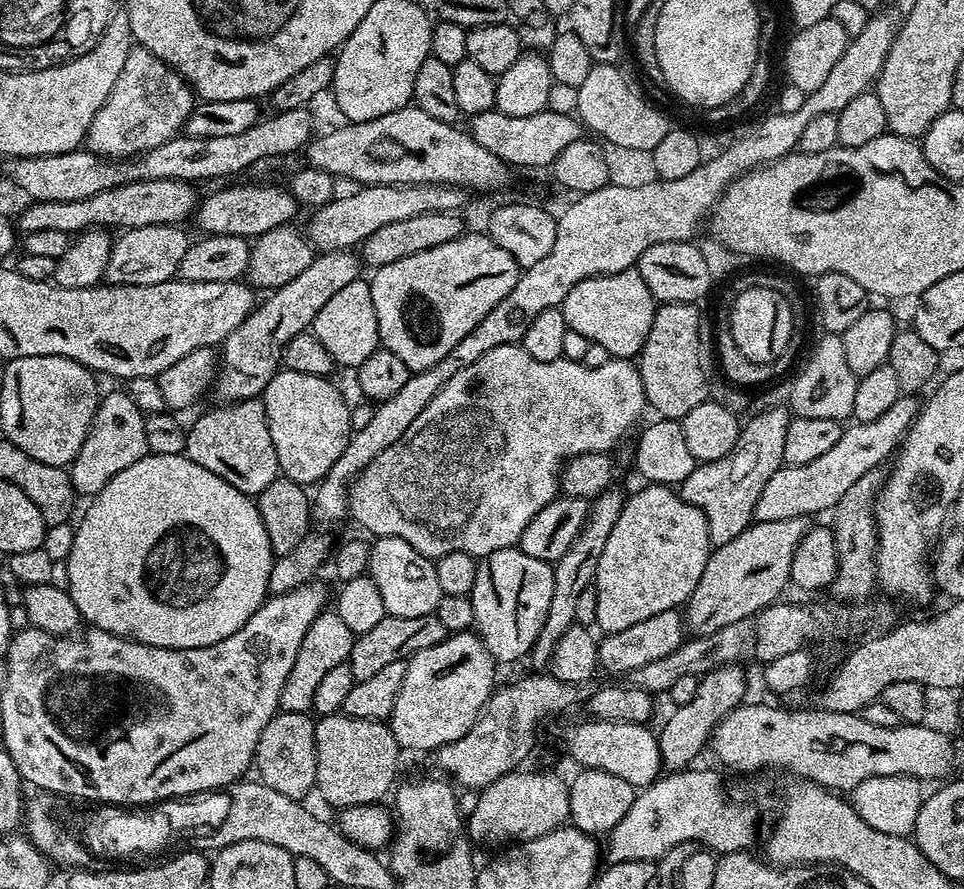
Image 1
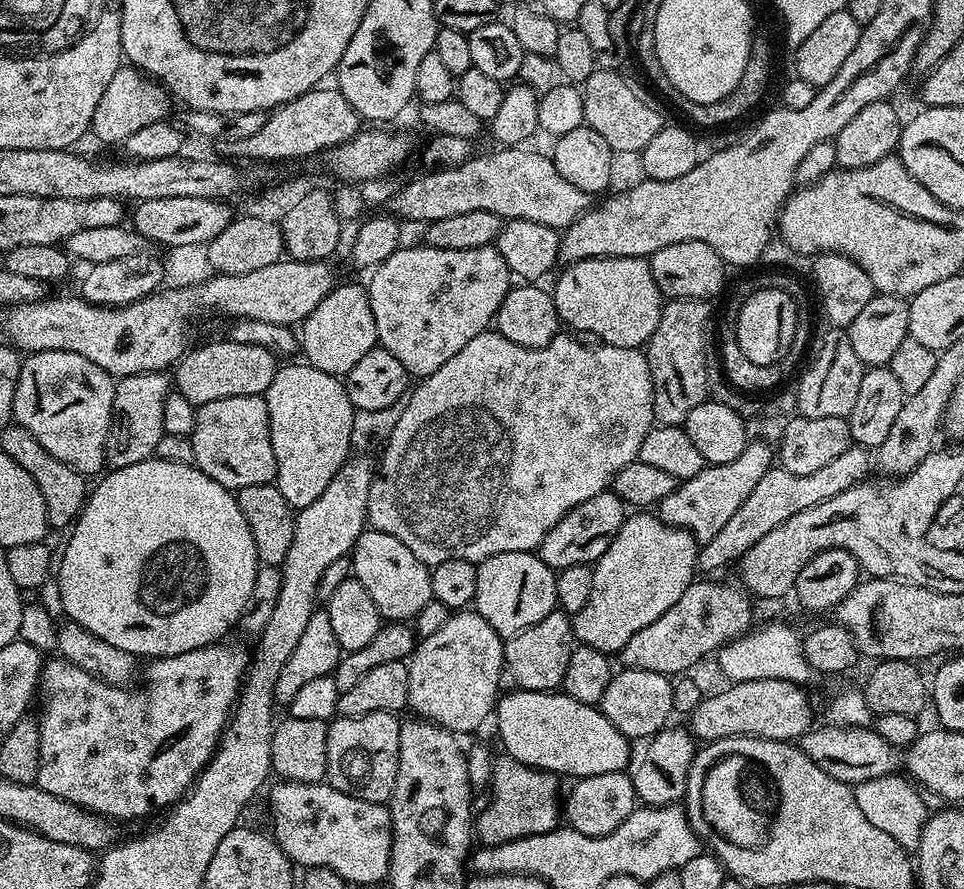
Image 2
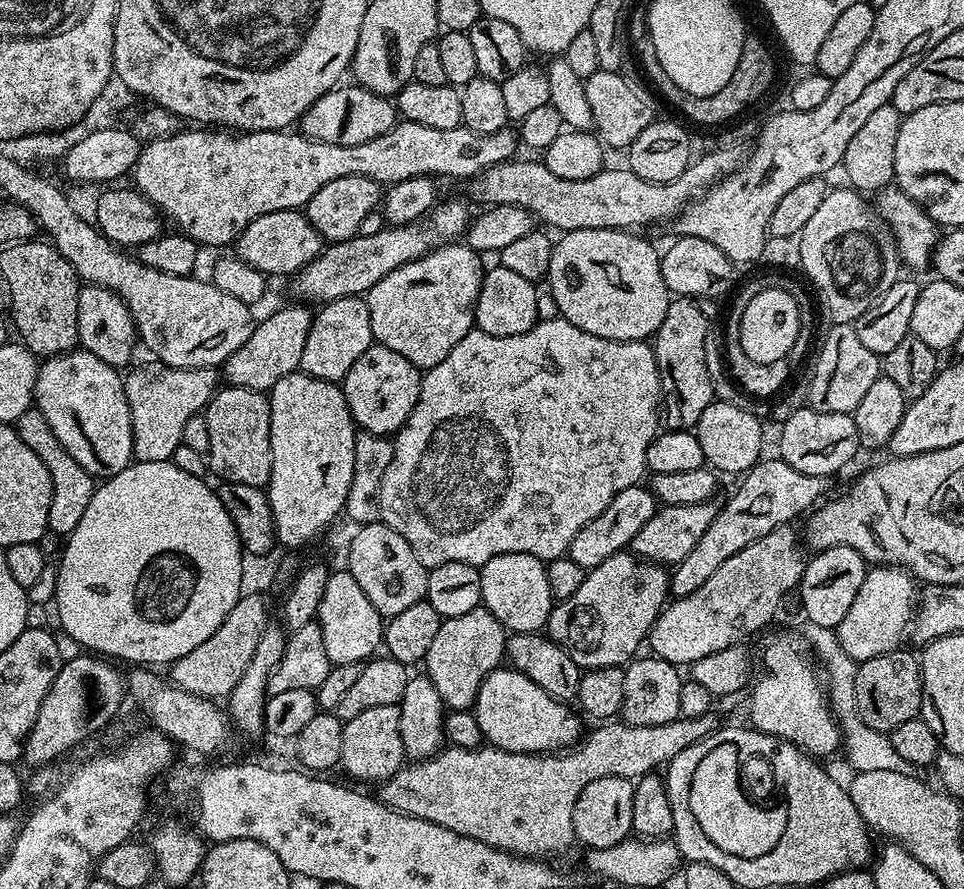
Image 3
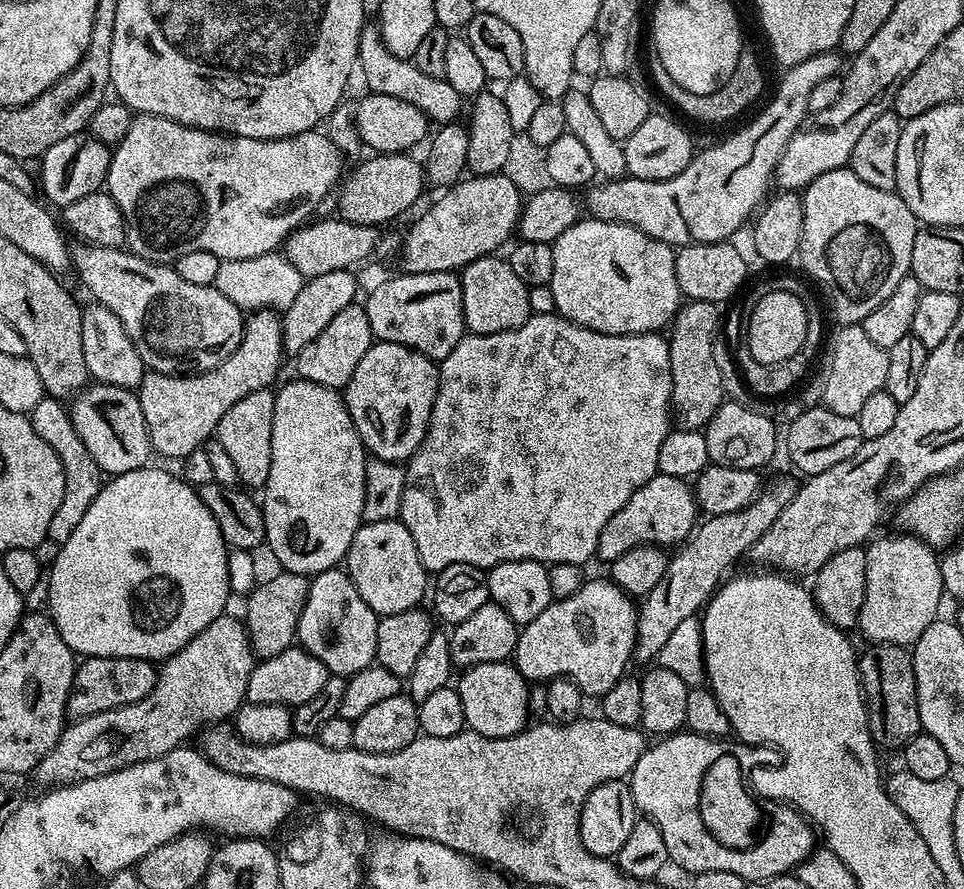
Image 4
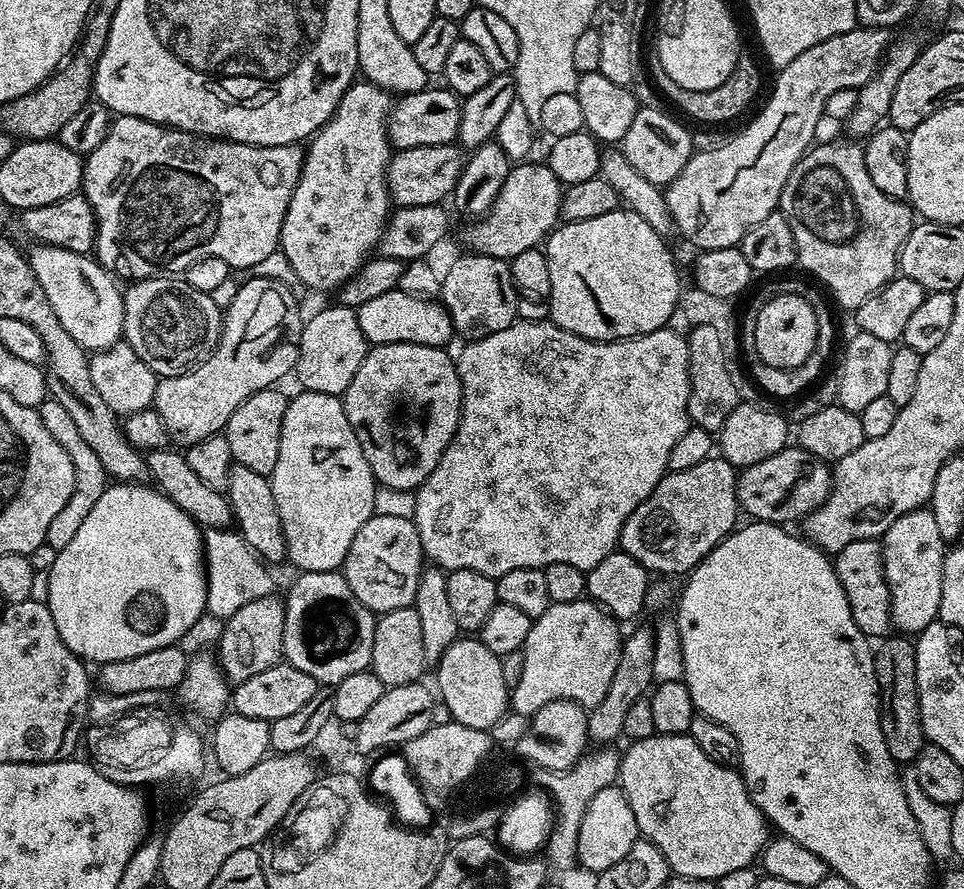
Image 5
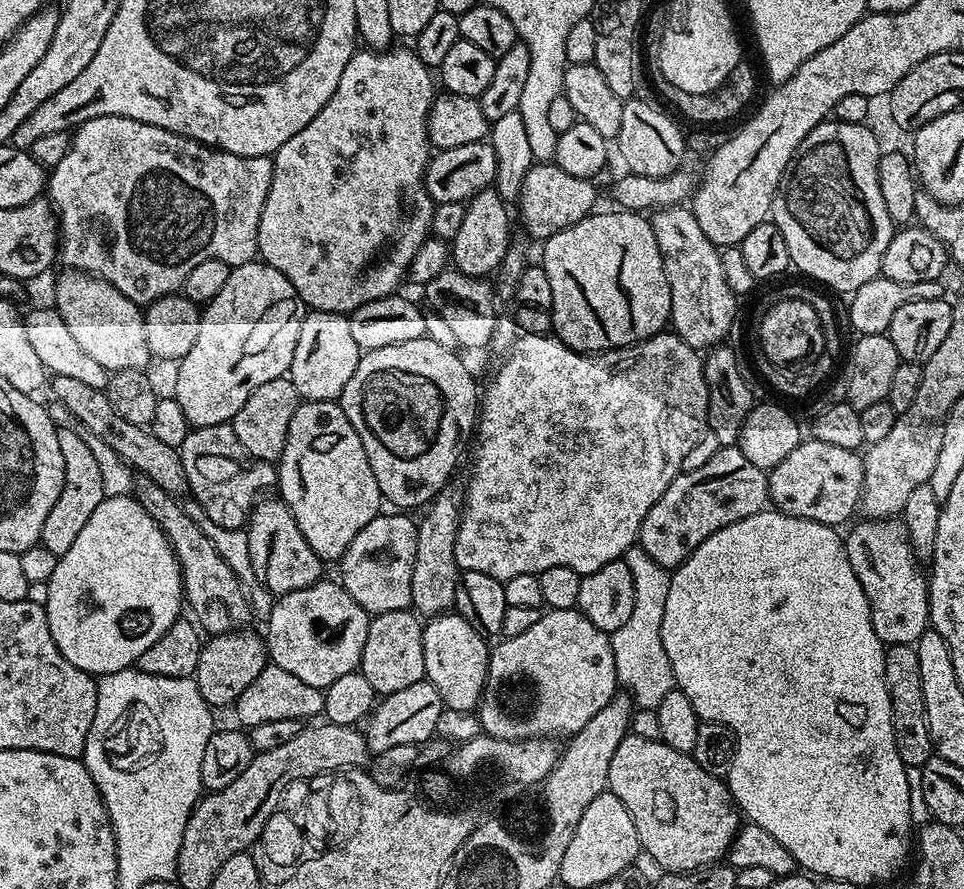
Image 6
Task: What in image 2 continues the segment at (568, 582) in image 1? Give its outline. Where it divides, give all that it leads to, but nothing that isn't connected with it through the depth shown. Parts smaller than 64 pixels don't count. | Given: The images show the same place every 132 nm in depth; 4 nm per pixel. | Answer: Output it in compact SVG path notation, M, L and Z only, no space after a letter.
M554 610L546 614L542 622L534 622L534 626L526 626L526 630L504 640L504 667L507 675L512 675L516 683L513 685L517 689L525 692L551 692L563 685L573 647L572 617L567 612Z

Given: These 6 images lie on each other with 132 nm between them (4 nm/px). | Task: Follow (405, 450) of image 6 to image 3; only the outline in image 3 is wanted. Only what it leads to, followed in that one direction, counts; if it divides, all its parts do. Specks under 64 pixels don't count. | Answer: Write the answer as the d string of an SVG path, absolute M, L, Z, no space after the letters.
M373 342L350 366L350 374L342 381L344 397L357 429L384 437L395 437L410 418L420 393L421 369L415 368L402 354L394 354L386 346Z

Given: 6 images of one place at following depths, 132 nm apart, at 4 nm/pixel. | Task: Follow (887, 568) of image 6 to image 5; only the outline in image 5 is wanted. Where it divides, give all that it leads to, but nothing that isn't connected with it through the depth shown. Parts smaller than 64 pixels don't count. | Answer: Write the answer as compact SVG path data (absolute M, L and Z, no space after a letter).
M874 539L850 542L850 546L835 553L834 563L838 582L842 582L842 590L846 590L846 602L850 602L850 614L854 614L858 630L862 630L862 634L869 638L887 637L892 628L892 611L890 590L884 577L881 541Z

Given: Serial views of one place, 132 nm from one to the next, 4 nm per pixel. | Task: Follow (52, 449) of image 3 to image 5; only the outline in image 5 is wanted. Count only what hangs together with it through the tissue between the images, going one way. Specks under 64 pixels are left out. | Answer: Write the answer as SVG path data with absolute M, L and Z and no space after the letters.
M46 398L41 402L38 411L42 418L42 426L46 426L46 430L50 430L50 434L54 437L54 442L58 442L58 446L62 446L66 454L70 454L70 463L74 466L74 494L70 494L70 502L66 502L66 506L62 506L60 513L50 522L44 539L45 544L59 550L73 540L74 534L78 534L82 522L86 522L90 510L94 510L94 505L98 503L98 498L102 498L102 494L109 488L110 477L102 466L102 461L98 459L98 454L94 454L94 449L83 440L82 433L70 419L70 414L63 408L62 402Z

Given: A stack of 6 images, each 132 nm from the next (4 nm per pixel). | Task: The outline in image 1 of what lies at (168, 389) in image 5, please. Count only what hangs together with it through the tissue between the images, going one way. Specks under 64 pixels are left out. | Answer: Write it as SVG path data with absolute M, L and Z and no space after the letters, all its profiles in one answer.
M127 391L108 392L99 397L96 413L90 422L90 430L86 434L86 442L82 442L82 450L72 460L70 475L77 497L91 498L97 496L126 466L134 466L142 457L149 455L146 442L145 413L134 404Z

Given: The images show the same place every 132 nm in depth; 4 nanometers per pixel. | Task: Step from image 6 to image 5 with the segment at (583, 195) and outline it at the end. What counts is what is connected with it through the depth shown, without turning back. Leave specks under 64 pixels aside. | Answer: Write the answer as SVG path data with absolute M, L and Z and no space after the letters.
M520 162L509 167L508 177L490 210L485 216L473 219L460 232L465 249L477 256L493 256L511 262L522 250L537 247L557 227L561 219L560 204L564 201L564 188L548 168L547 163Z

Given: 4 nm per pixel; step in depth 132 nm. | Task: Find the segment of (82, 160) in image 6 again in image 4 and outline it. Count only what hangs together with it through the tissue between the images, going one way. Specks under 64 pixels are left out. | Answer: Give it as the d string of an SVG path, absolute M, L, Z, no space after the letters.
M136 114L132 117L130 130L126 130L126 138L122 138L122 142L112 148L106 191L118 206L120 217L124 219L124 244L127 251L143 260L172 266L182 254L190 254L193 250L210 250L210 254L214 254L221 261L258 258L259 255L275 253L287 239L289 233L300 227L313 215L311 212L327 198L328 191L332 187L332 191L337 187L341 176L340 152L336 149L335 142L330 137L323 136L320 130L294 134L277 140L259 140L245 136L230 136L223 132L208 132L205 128L191 128L185 124L174 122L165 116Z

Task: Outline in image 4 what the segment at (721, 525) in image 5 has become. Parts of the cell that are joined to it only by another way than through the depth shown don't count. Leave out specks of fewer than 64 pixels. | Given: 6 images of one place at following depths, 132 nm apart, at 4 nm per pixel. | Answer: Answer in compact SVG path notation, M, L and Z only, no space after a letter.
M654 475L650 482L643 484L634 494L630 494L630 502L606 522L601 537L598 538L596 556L611 562L622 558L626 550L634 550L643 544L657 546L679 546L692 535L697 527L698 505L693 485L682 478Z

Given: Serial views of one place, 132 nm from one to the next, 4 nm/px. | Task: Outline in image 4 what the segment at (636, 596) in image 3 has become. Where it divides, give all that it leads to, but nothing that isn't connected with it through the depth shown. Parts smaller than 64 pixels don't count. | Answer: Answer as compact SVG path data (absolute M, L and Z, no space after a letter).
M585 579L578 594L570 594L570 598L553 600L528 624L520 628L520 637L516 643L514 666L525 681L541 680L573 680L581 692L588 698L599 698L614 686L629 671L628 659L633 659L636 651L636 613L637 605L633 597L628 596L611 579Z

